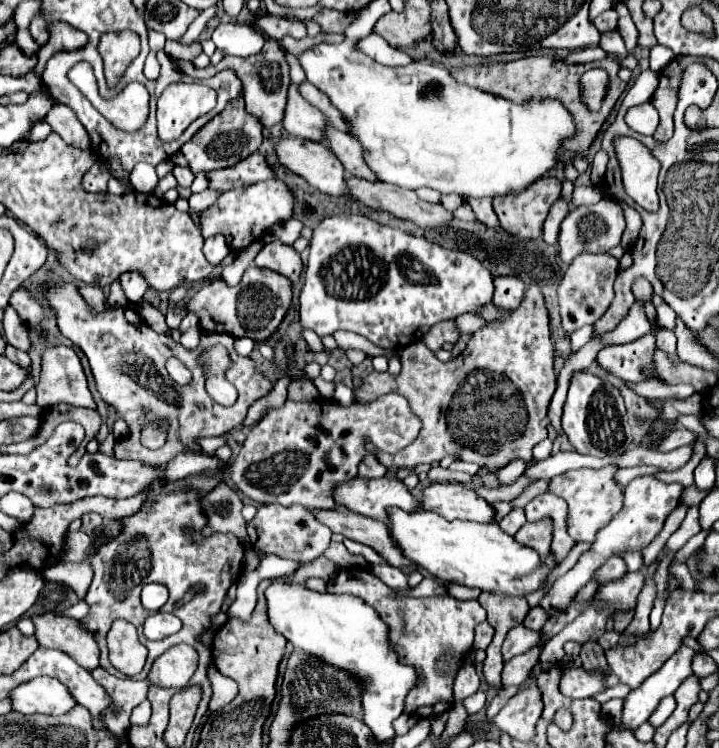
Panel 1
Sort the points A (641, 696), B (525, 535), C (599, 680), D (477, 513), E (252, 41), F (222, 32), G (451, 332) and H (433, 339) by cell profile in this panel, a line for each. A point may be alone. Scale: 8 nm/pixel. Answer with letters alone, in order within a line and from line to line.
A
B
C
D
E F
G H

